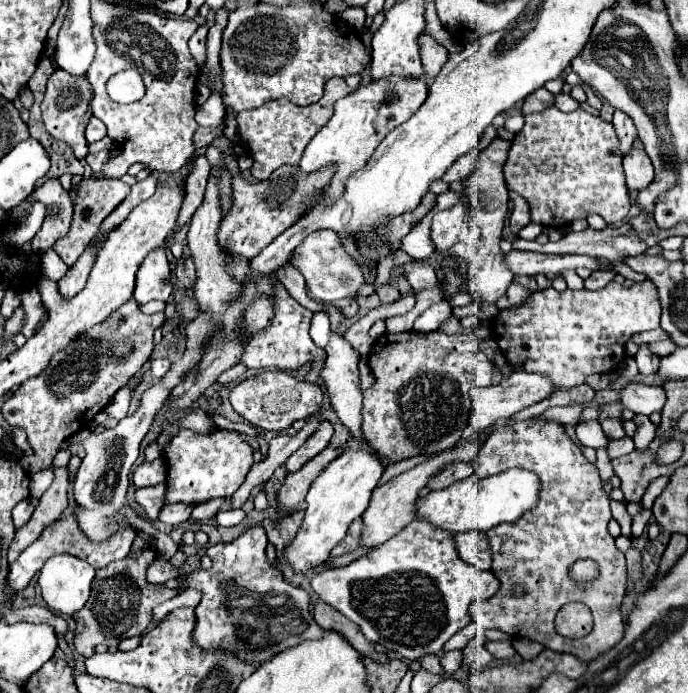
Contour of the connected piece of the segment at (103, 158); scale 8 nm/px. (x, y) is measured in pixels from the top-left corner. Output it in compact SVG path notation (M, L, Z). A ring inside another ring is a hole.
M101 150L101 152L97 152L97 154L89 154L89 156L85 158L85 162L91 166L93 174L99 174L101 166L103 166L107 160L109 160L109 150Z

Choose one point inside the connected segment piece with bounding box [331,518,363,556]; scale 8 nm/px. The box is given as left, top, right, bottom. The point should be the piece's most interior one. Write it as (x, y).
(352, 541)

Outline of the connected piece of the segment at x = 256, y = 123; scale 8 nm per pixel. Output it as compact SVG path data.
M331 78L325 84L325 94L317 104L309 106L295 106L289 100L271 100L255 110L239 112L237 114L237 138L241 144L241 150L253 158L251 176L255 180L267 180L273 170L277 170L283 164L299 164L307 144L311 142L311 136L315 136L333 116L333 104L347 96L351 88L345 84L343 78Z

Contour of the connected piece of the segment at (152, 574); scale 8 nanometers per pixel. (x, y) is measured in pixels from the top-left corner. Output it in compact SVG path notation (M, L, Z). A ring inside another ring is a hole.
M155 558L153 564L149 564L147 568L147 580L151 584L165 584L167 580L175 578L179 572L177 568L173 568L167 560L161 560L161 558Z

